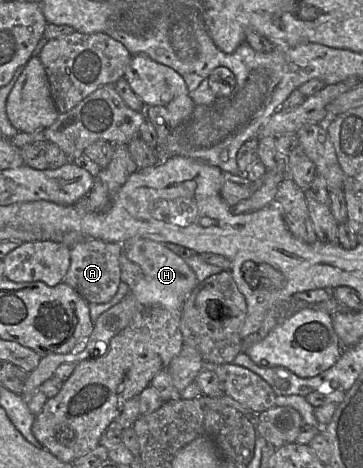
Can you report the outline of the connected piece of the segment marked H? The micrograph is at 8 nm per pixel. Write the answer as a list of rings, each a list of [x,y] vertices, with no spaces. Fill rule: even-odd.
[[[147,238],[130,239],[124,243],[123,252],[128,259],[139,265],[143,277],[124,297],[124,299],[103,312],[94,323],[93,332],[81,347],[75,352],[67,354],[51,354],[41,358],[38,366],[28,374],[22,398],[28,403],[34,393],[48,379],[54,376],[57,367],[63,363],[77,364],[89,358],[96,358],[106,354],[111,339],[126,328],[138,312],[143,312],[152,306],[162,306],[168,310],[182,309],[193,289],[199,284],[194,271],[187,262],[172,252],[161,242]]]

